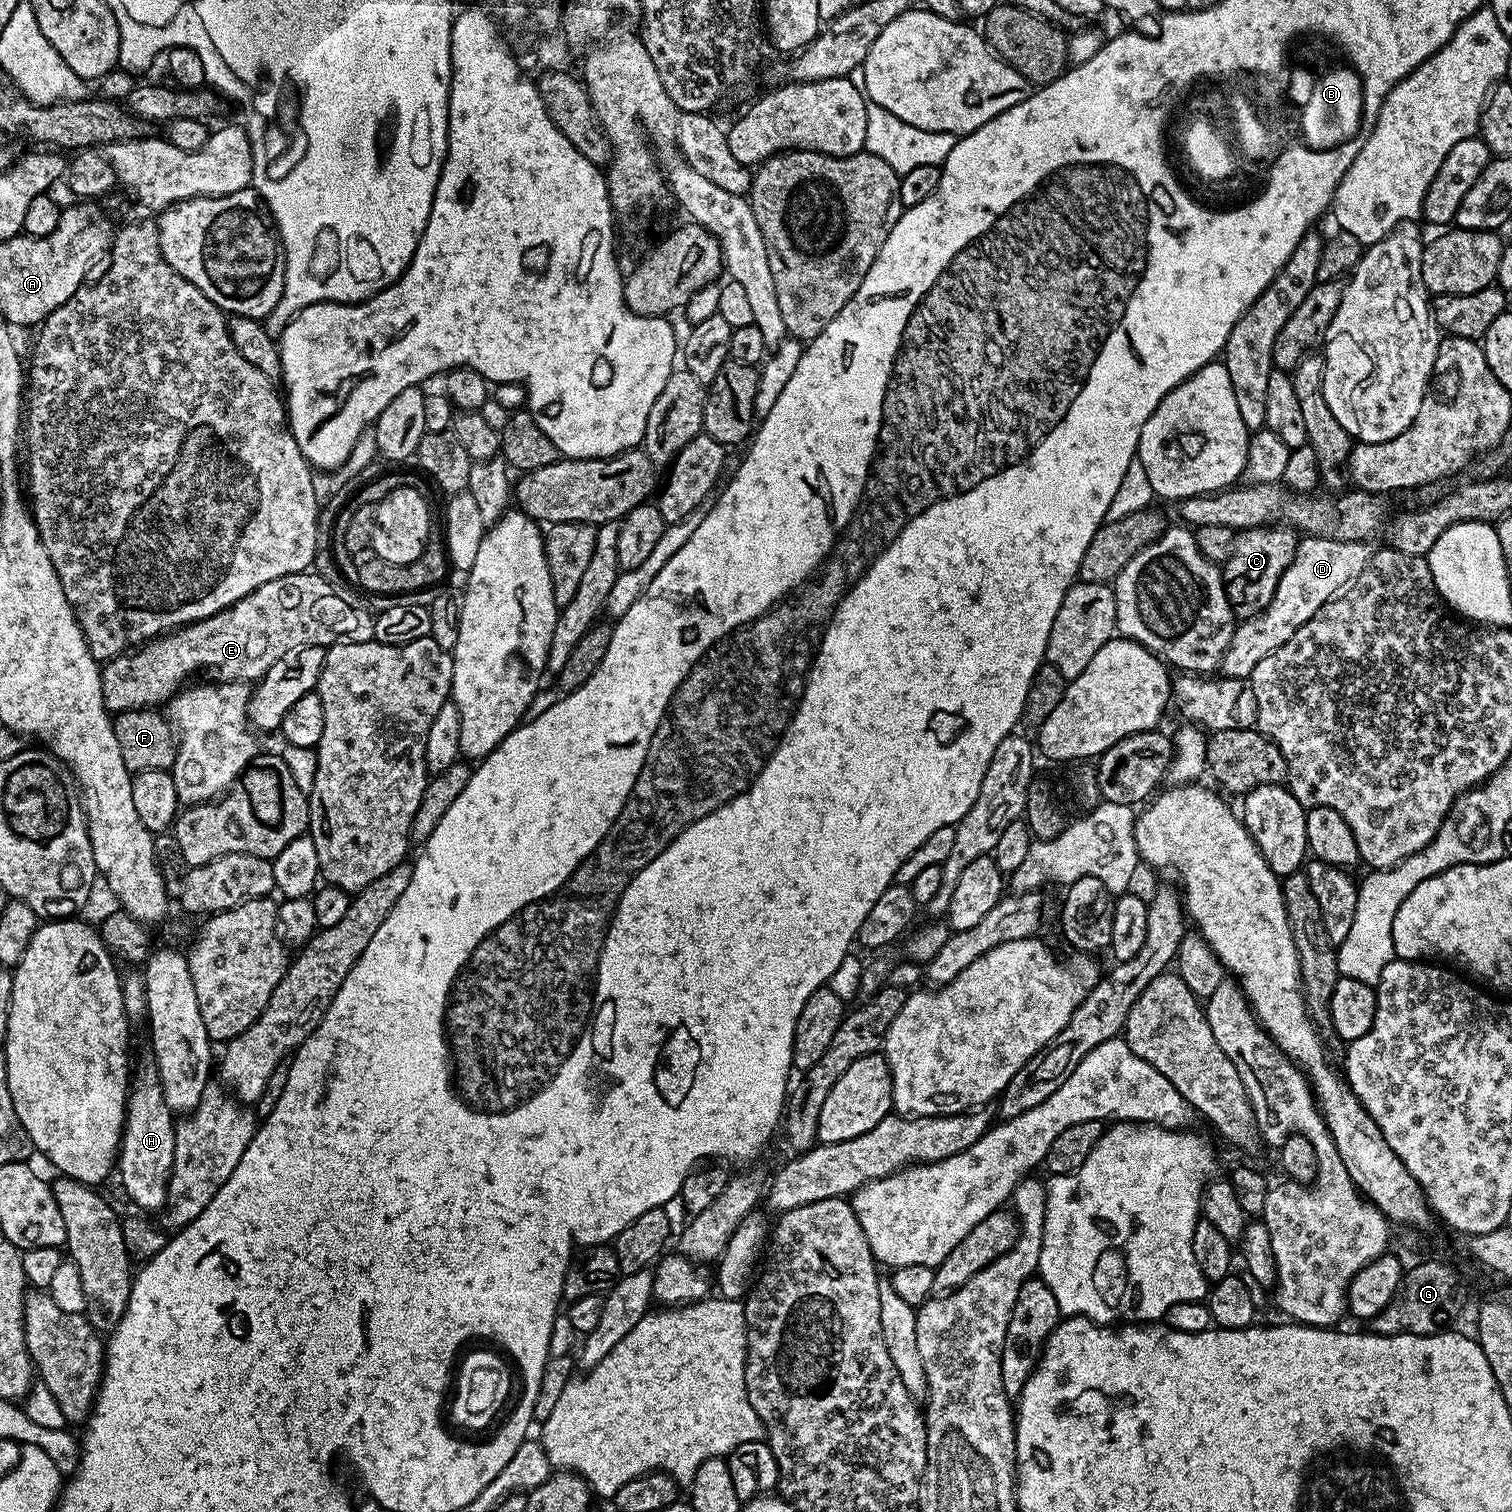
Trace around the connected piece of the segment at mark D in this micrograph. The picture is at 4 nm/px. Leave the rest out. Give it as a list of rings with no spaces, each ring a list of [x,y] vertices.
[[[1304,536],[1296,545],[1295,558],[1290,562],[1290,566],[1286,566],[1278,582],[1278,590],[1274,590],[1270,606],[1266,606],[1266,610],[1262,610],[1256,616],[1237,623],[1219,671],[1228,678],[1251,677],[1254,666],[1258,666],[1262,658],[1274,654],[1278,646],[1290,642],[1297,630],[1306,622],[1310,622],[1310,618],[1314,618],[1314,614],[1318,614],[1318,610],[1322,610],[1324,604],[1335,600],[1352,581],[1358,579],[1373,554],[1373,549],[1367,548],[1368,546],[1363,540],[1327,540],[1321,536]]]

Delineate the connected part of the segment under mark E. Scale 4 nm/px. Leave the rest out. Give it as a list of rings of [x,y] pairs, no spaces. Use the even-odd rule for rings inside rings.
[[[315,571],[295,572],[274,582],[266,582],[246,598],[242,598],[230,608],[224,608],[216,616],[197,620],[187,626],[181,626],[159,638],[153,638],[143,646],[137,647],[131,654],[115,656],[103,665],[102,694],[104,705],[109,713],[128,712],[131,708],[152,708],[163,705],[185,687],[187,676],[209,668],[215,679],[220,682],[258,682],[290,650],[302,646],[324,648],[334,644],[353,644],[366,642],[374,637],[376,625],[373,613],[368,613],[360,604],[351,604],[342,593],[324,576],[315,576]]]

